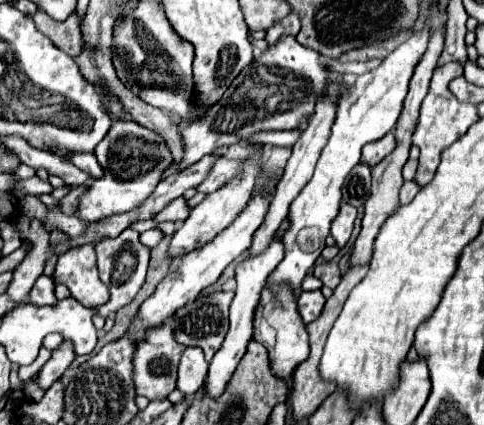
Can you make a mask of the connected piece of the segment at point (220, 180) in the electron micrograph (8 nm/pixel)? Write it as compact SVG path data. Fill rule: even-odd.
M229 158L217 160L209 176L197 186L197 190L209 194L209 192L215 192L217 188L223 188L229 180L233 180L233 176L237 176L237 172L241 172L241 164L243 160L229 160Z

